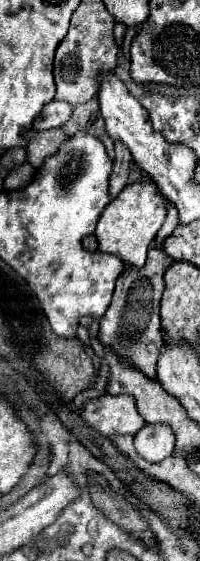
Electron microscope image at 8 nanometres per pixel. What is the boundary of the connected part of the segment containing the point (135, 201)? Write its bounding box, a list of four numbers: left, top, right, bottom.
[97,178,165,268]

